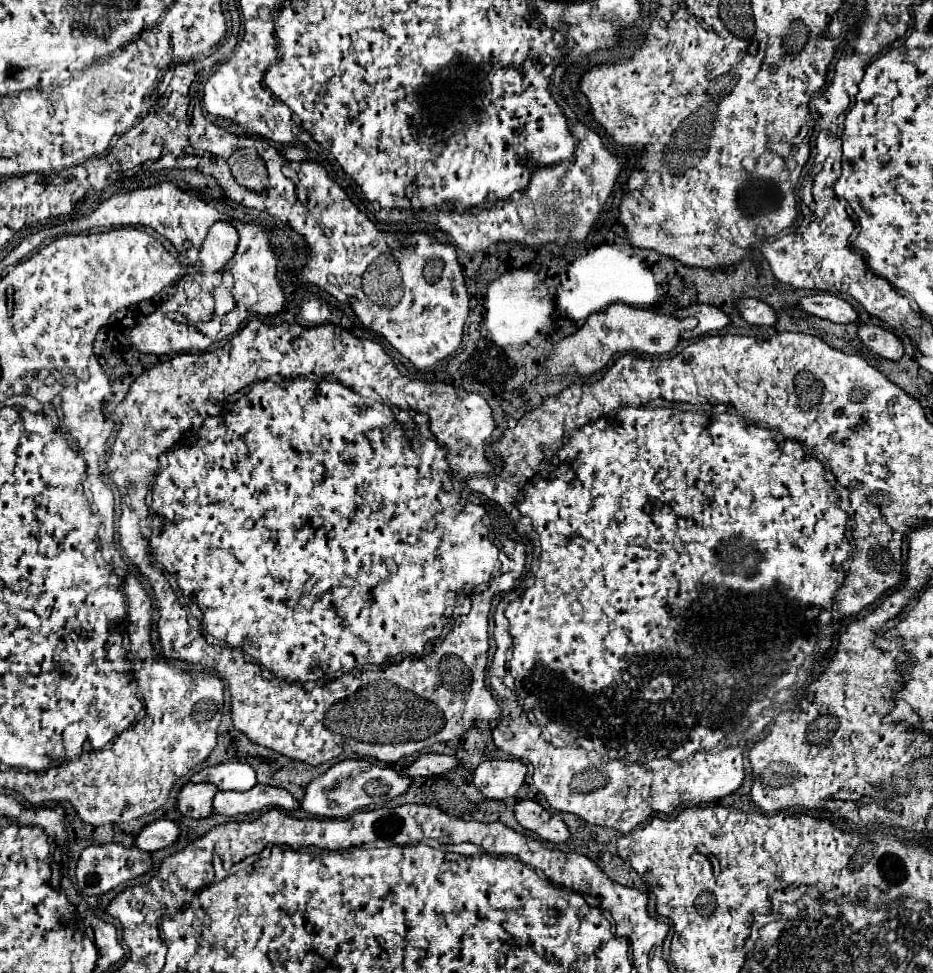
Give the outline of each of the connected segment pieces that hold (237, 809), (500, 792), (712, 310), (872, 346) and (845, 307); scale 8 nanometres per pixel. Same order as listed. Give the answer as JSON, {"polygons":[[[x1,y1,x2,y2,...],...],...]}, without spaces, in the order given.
{"polygons":[[[257,784,247,792,217,792,215,796,215,814,223,814,235,818,239,814,259,812,263,808,283,808,283,810,297,810,299,800,295,800,287,790,275,786]],[[487,760,477,766,473,782,491,800,515,796,527,776,527,766,519,760]],[[695,304,695,306,691,306,691,308,677,310,675,316,677,316,677,318,695,316,695,318,699,320,697,328,683,332,683,338,685,338,685,340,693,340,693,338,705,336,707,332,721,330,721,328,725,328,725,326,731,322,729,316,727,316,723,310,719,310,719,308,715,308,715,306,709,306,709,304]],[[859,324,859,338,861,342,875,354,879,354,885,360,901,360,901,356,905,354,905,348,901,344,901,340,889,332,883,330,879,326,871,326,871,324]],[[835,294,805,296,799,302,799,308,835,324,851,324,857,320,857,312,853,310,853,306]]]}

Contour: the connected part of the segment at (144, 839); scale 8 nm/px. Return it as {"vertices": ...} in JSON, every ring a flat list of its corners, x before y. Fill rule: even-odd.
{"vertices":[[155,820,151,824,147,824,135,838,135,844,139,850,145,852,155,852,167,846,173,846,179,838,181,830,177,826,177,822,173,820]]}

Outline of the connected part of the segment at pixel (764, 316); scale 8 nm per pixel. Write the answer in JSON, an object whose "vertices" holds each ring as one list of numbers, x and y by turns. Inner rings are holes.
{"vertices":[[745,298,745,300,741,300,741,302,737,304,737,308,739,308,741,316,743,316,749,324,773,326,773,324,777,322,775,310,773,310,769,304,757,300,757,298]]}

